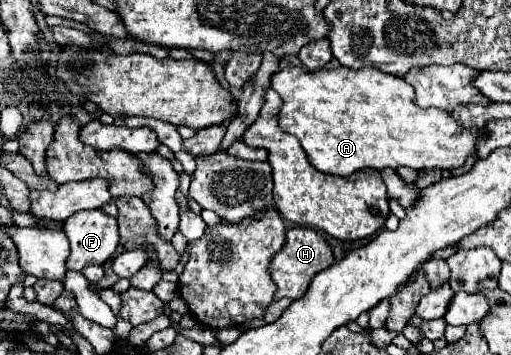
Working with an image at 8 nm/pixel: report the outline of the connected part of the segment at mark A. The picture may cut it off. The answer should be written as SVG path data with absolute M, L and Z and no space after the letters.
M287 67L277 71L271 77L271 87L281 95L283 107L279 113L279 125L295 135L305 149L309 161L323 173L341 175L347 177L361 169L397 169L401 165L411 169L453 169L463 167L467 157L477 155L477 141L485 137L485 129L475 127L463 127L457 123L457 119L437 107L421 109L413 103L415 89L399 77L385 75L379 69L363 67L363 69L349 69L349 67L337 67L331 71L319 69L319 71L307 71L305 67Z

